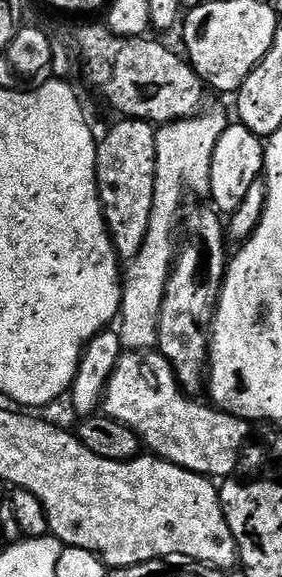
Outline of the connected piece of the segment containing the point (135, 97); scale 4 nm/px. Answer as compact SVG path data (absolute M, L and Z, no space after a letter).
M104 23L82 26L74 49L79 64L84 64L89 87L97 89L124 119L133 117L159 127L197 116L206 94L204 82L179 52L167 49L160 41L148 40L147 36L119 37Z

